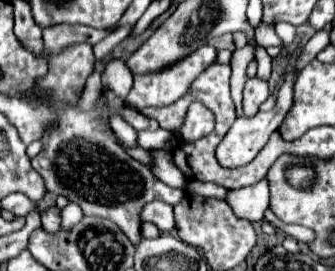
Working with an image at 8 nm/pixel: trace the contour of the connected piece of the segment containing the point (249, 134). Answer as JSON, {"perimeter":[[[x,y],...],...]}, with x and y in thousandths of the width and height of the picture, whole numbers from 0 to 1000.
{"perimeter":[[[863,269],[863,277],[851,284],[851,306],[839,314],[839,328],[833,328],[833,343],[827,343],[827,380],[821,380],[821,395],[815,395],[809,410],[797,410],[797,417],[773,410],[761,432],[713,432],[713,439],[690,461],[684,491],[666,506],[666,520],[654,528],[642,557],[642,572],[660,613],[719,616],[719,609],[737,609],[743,594],[755,594],[755,587],[767,579],[767,565],[773,565],[773,557],[791,542],[791,528],[803,520],[803,498],[809,498],[815,483],[827,483],[827,469],[845,454],[851,424],[863,417],[863,402],[869,402],[869,387],[875,387],[875,306],[881,306],[881,284],[875,284],[875,269]]]}

